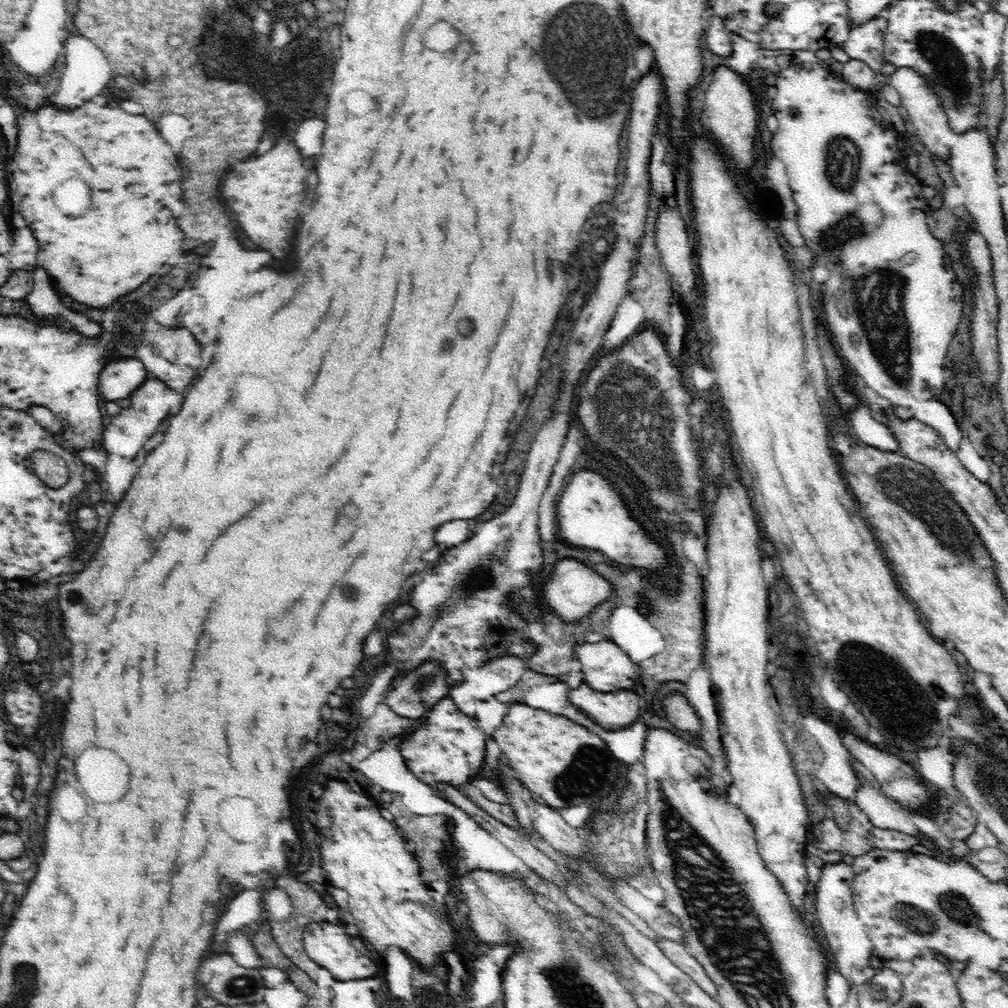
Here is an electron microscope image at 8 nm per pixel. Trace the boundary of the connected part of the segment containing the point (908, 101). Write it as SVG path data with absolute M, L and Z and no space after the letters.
M910 68L896 69L894 74L890 74L888 77L888 84L896 88L896 93L900 97L902 108L906 110L906 114L909 116L909 122L914 127L914 134L910 136L904 136L905 140L909 141L910 145L913 141L921 142L924 145L925 150L930 152L930 156L933 158L941 158L946 162L950 158L950 148L948 144L952 142L952 138L956 136L956 133L950 129L948 117L945 110L942 108L941 102L936 93L932 91L931 86L926 82L926 79L922 78L920 74L916 73L916 70Z

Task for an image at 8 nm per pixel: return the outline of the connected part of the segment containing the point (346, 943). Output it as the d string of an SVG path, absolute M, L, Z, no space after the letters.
M328 921L314 923L303 932L303 947L308 953L308 956L327 968L335 980L350 980L350 979L364 979L374 976L378 972L376 962L372 962L368 956L364 956L354 944L352 944L352 936L344 931L344 926L332 924Z

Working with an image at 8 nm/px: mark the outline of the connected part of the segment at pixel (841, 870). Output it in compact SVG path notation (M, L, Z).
M848 864L824 866L814 893L816 913L813 920L816 920L816 924L820 924L824 932L822 939L825 950L828 950L828 955L834 962L832 966L845 977L847 982L850 982L850 985L852 985L852 979L850 979L852 972L871 965L871 958L875 953L866 928L854 911L853 890L850 890L850 886L852 886L852 878L857 874Z

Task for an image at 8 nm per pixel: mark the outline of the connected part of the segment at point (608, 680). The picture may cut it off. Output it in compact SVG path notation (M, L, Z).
M582 641L574 650L582 664L583 682L588 682L591 688L602 692L628 689L644 693L638 666L616 643Z

